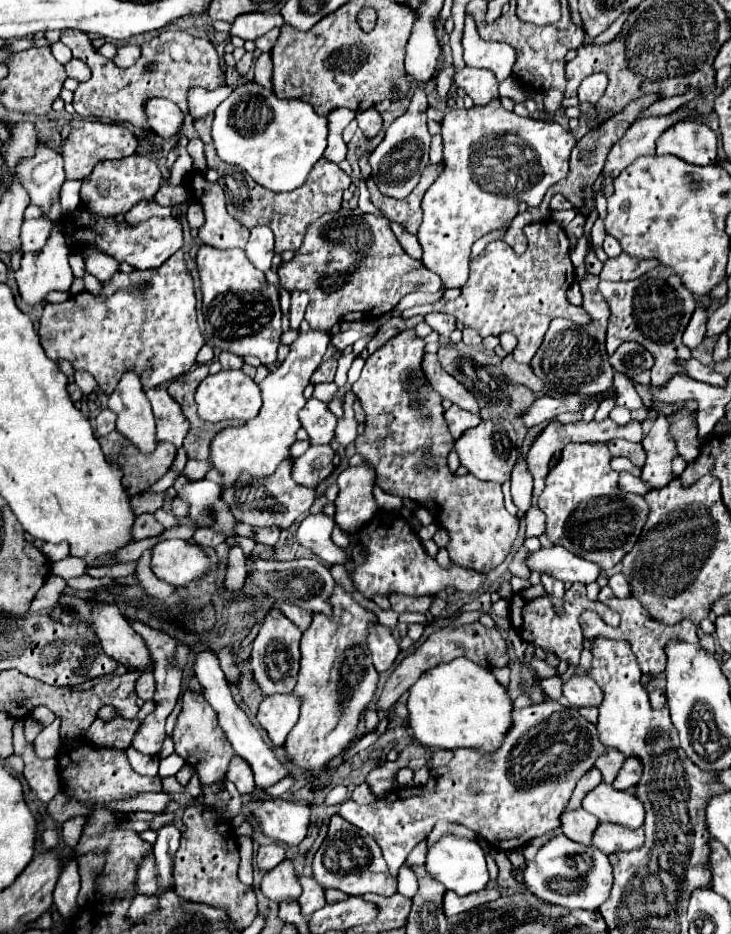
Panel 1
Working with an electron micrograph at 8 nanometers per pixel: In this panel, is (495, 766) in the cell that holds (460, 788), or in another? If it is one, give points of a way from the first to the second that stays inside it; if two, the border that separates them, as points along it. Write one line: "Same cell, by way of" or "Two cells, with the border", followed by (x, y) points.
Same cell, by way of (475, 773)

